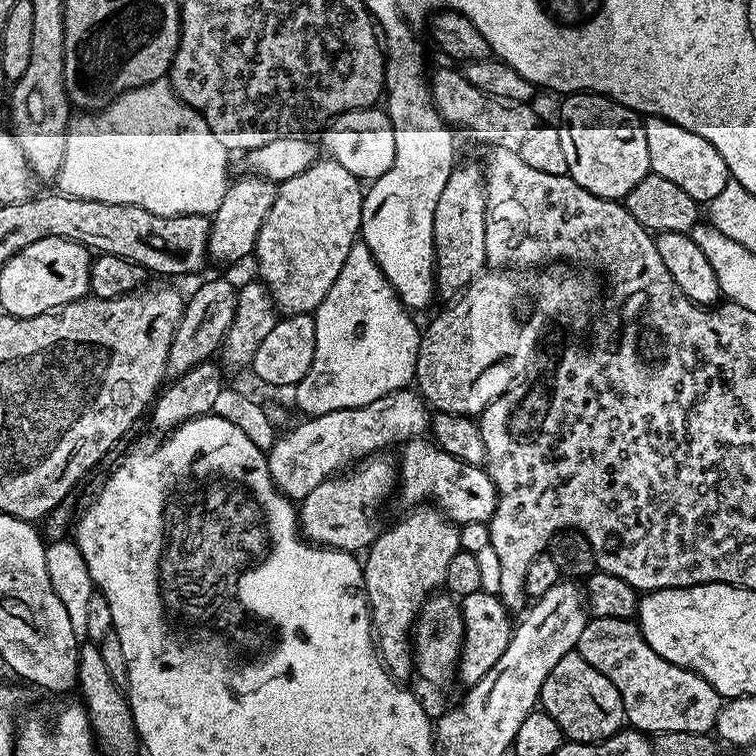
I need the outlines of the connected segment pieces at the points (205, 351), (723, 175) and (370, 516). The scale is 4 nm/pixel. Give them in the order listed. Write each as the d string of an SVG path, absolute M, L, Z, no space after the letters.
M222 278L210 280L192 292L184 302L184 313L178 322L178 330L174 330L174 340L170 342L170 354L166 358L165 373L175 378L186 374L191 368L213 359L212 356L221 351L226 330L230 330L230 322L234 322L234 306L236 305L237 285Z
M660 116L647 117L644 120L644 129L646 150L650 150L650 166L653 173L668 178L675 186L686 190L697 202L709 202L722 193L722 188L730 179L728 167L722 154L718 154L718 150L714 150L714 146L706 142L706 138L674 122L663 120Z
M387 451L373 452L364 459L355 461L343 474L333 475L324 480L322 486L314 486L314 490L298 504L298 527L311 543L322 548L336 548L339 552L363 553L376 541L376 514L388 500L388 495L398 488L398 464L388 457Z

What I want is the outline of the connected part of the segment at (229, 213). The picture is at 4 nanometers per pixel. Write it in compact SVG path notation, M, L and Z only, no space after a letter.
M244 174L241 180L233 179L229 183L226 194L222 198L222 206L218 206L218 210L210 217L212 232L208 235L208 255L213 261L216 259L220 264L236 264L247 256L249 259L255 253L258 230L262 230L262 222L266 222L266 214L270 214L270 206L274 206L276 189L277 185L273 181L255 174Z

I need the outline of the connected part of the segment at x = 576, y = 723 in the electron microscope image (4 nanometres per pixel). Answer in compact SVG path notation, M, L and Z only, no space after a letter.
M575 650L566 654L566 658L550 670L546 682L542 682L539 707L558 722L569 741L578 744L596 744L621 731L626 724L624 703L614 682L610 682L606 674L594 670L594 666Z

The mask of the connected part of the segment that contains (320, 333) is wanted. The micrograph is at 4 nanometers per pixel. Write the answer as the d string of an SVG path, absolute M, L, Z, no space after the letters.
M357 242L350 250L350 254L346 254L346 262L342 262L342 270L334 286L330 286L324 301L315 308L314 315L316 317L314 362L306 378L302 378L302 382L294 388L296 404L304 414L321 416L339 408L366 406L378 398L389 396L391 392L407 389L413 383L421 329L419 327L416 329L416 324L412 321L413 313L405 308L363 242Z

